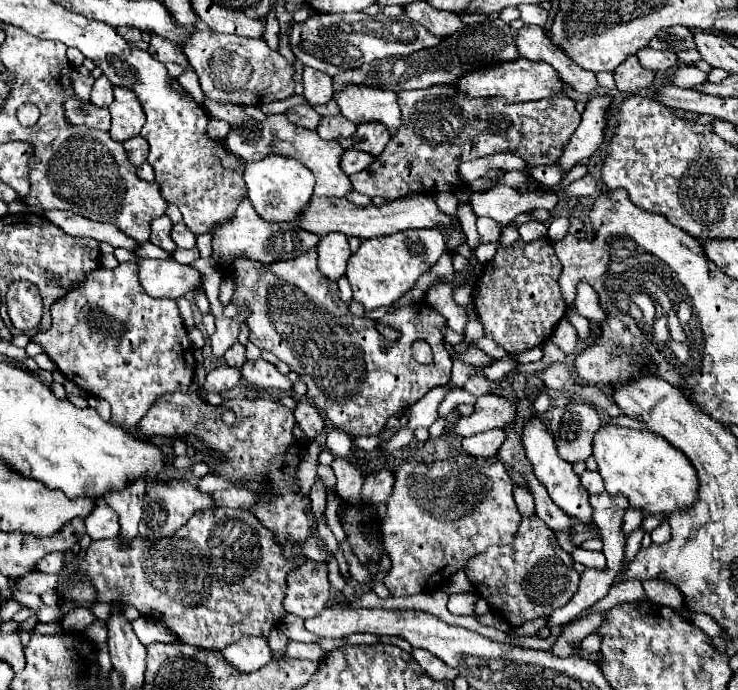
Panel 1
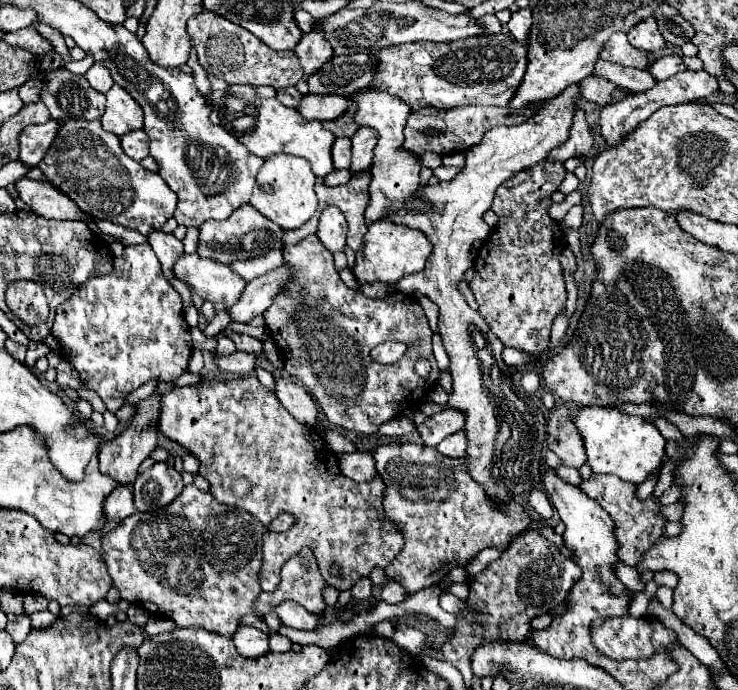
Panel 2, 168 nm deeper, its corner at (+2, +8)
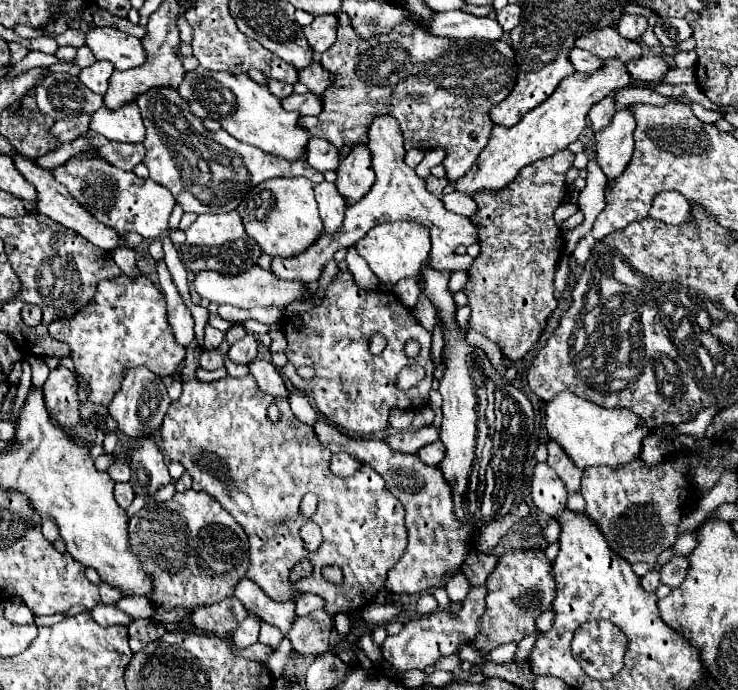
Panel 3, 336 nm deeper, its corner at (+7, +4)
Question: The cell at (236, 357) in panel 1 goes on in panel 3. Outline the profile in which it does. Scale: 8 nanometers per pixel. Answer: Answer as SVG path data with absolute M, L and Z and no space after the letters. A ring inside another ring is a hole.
M222 342L216 350L210 350L210 352L202 352L200 354L200 368L204 370L218 370L224 366L224 354L228 352L228 344Z

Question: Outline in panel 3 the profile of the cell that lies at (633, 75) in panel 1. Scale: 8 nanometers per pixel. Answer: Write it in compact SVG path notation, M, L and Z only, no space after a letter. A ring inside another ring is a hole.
M598 28L580 38L576 38L576 46L596 54L598 58L620 58L622 62L630 62L642 56L642 48L634 40L624 40L612 28Z

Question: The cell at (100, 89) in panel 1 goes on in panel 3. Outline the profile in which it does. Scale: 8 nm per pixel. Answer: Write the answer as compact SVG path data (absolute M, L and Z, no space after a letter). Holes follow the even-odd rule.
M100 60L100 62L92 64L92 66L82 68L80 74L78 74L78 78L80 78L92 92L96 92L96 94L104 94L106 88L108 88L108 80L110 80L112 72L114 72L112 64Z

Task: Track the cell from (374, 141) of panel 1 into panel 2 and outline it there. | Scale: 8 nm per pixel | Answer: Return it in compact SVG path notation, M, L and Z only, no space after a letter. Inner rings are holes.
M361 126L357 130L357 136L351 138L353 142L353 162L351 162L351 172L361 172L367 170L373 162L373 148L377 144L377 132L373 128Z

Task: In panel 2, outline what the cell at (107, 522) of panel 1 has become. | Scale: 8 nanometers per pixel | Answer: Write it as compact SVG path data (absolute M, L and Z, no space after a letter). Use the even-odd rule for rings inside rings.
M117 486L117 488L105 498L103 512L105 512L105 522L111 522L111 520L119 522L119 520L125 520L127 516L131 516L131 514L135 512L131 488L129 488L129 486Z

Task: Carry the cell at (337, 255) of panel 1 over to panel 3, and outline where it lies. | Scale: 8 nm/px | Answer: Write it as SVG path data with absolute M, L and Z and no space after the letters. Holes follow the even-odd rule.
M326 180L314 186L314 194L316 194L316 202L320 208L322 222L324 222L324 232L338 232L344 220L344 212L346 212L344 198L338 194L336 186Z

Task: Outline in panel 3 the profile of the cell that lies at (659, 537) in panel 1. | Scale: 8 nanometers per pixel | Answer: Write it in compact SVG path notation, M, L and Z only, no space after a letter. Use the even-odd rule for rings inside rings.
M674 556L662 568L662 574L660 574L660 582L668 584L670 588L678 588L684 578L686 578L686 558L682 558L682 556Z

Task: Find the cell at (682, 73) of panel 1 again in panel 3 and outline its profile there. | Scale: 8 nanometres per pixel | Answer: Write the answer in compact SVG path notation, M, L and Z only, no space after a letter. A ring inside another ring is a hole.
M642 56L640 60L632 60L632 64L626 64L632 78L644 80L644 82L660 82L660 78L670 70L658 56Z

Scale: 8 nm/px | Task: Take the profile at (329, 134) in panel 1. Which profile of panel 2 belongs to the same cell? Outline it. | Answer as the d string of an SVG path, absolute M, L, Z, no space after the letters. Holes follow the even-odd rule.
M307 94L303 96L297 110L305 120L325 122L325 120L337 120L337 116L345 114L347 106L349 106L347 100L337 94Z

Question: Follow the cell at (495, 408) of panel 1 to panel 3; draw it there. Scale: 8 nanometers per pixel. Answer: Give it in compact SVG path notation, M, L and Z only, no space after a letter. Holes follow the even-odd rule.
M424 426L420 430L404 430L404 432L392 432L386 436L386 442L392 450L404 452L404 454L416 454L422 446L436 442L440 438L440 428Z

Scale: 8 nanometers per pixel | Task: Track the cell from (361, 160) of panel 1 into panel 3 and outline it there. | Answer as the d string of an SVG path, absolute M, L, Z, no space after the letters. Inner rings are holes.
M310 138L308 140L308 160L306 162L312 168L316 168L318 172L328 172L328 170L338 168L340 158L338 158L336 148L332 148L332 144L328 144L328 140Z

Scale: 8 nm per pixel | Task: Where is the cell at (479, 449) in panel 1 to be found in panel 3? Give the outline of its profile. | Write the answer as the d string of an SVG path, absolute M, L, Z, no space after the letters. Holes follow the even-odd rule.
M440 440L420 448L420 452L416 452L416 456L424 462L424 464L432 464L432 466L438 466L440 460L444 458L444 444Z

